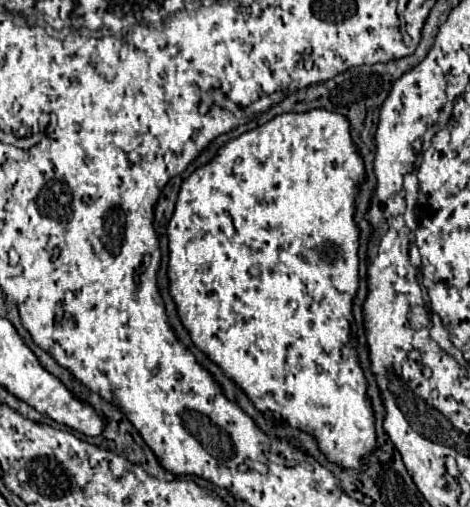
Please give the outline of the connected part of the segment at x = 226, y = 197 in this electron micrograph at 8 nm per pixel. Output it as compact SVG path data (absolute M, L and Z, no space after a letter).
M308 110L302 114L286 112L278 114L266 124L248 130L240 134L238 138L226 142L216 150L216 156L196 168L188 180L182 182L176 208L170 218L170 262L168 262L168 292L172 300L176 302L178 316L184 328L188 330L192 342L196 348L200 348L216 366L222 368L222 372L236 382L246 396L254 402L258 412L270 414L274 420L282 420L292 428L306 430L312 434L314 442L318 442L318 448L330 462L336 466L346 466L354 470L362 470L362 458L378 446L376 442L376 426L374 426L374 410L368 400L368 382L364 376L364 370L358 362L358 352L354 348L348 348L348 354L344 352L346 346L352 344L350 324L354 320L352 316L352 302L358 294L358 234L360 228L354 222L354 210L356 210L356 196L358 196L358 184L364 182L366 170L364 170L364 158L360 150L354 146L350 138L350 122L346 122L344 114L334 114L330 110Z

